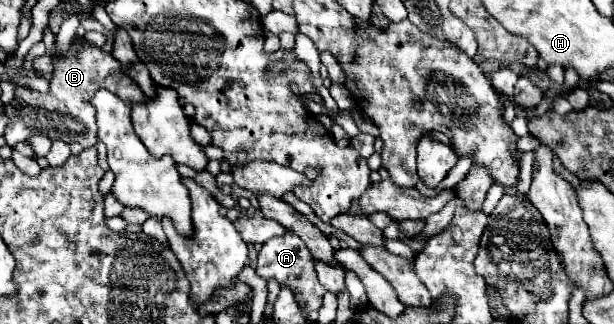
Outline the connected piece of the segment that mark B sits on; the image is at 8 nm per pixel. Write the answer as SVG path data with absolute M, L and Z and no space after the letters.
M82 40L78 44L78 52L76 56L72 56L72 52L68 52L64 58L54 58L54 74L52 74L52 82L50 82L50 92L40 94L36 90L28 90L28 88L18 88L16 92L16 104L22 104L22 108L32 108L32 112L46 112L46 132L52 140L76 140L80 142L82 148L90 148L96 146L98 138L96 138L96 120L94 120L94 108L90 104L90 98L94 96L96 90L106 88L112 90L112 94L116 94L120 100L128 102L128 104L146 104L148 96L138 88L138 84L134 80L130 80L130 76L126 76L120 70L120 62L102 52L100 48L92 48L90 44L86 44L86 40Z

